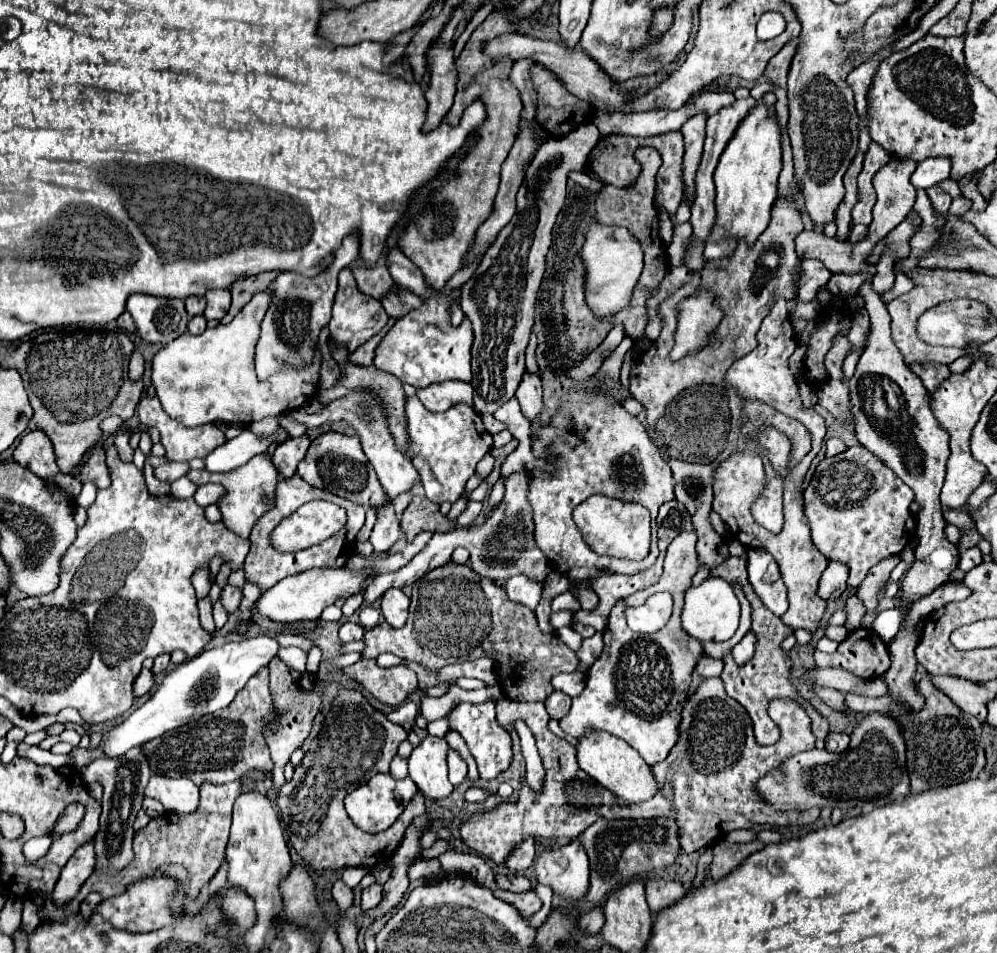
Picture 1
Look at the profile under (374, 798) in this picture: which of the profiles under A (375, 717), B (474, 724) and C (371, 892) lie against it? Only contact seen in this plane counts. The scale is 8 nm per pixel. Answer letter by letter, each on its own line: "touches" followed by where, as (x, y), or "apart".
A: touches (358, 826)
B: apart
C: apart

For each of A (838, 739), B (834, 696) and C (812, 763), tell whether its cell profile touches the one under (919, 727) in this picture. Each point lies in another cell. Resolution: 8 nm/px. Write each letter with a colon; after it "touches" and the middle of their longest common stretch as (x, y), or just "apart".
A: apart
B: touches (846, 705)
C: touches (903, 741)

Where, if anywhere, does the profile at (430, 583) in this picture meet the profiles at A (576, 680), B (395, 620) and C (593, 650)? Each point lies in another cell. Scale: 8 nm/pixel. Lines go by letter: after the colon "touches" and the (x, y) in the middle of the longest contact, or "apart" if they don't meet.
A: touches (557, 674)
B: touches (406, 619)
C: touches (578, 658)

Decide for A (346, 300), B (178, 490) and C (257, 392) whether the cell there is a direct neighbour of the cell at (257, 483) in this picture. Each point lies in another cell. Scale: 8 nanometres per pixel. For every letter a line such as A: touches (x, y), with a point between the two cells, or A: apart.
A: apart
B: touches (190, 481)
C: apart

